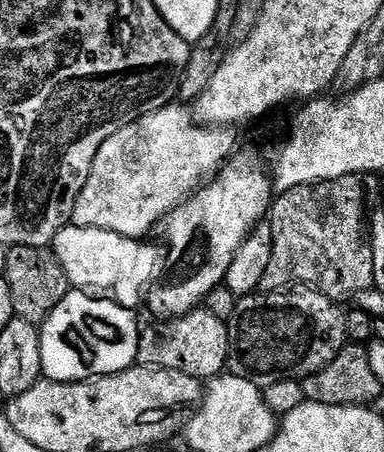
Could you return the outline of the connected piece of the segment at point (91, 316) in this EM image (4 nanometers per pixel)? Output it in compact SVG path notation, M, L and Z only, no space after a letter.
M73 292L66 296L60 304L49 311L47 318L38 327L40 336L40 372L47 381L50 382L82 382L86 378L97 378L98 376L106 376L107 374L120 374L123 370L131 370L134 363L137 361L140 353L140 336L142 326L136 323L135 313L131 309L120 306L116 302L111 302L108 299L91 301L83 292Z

